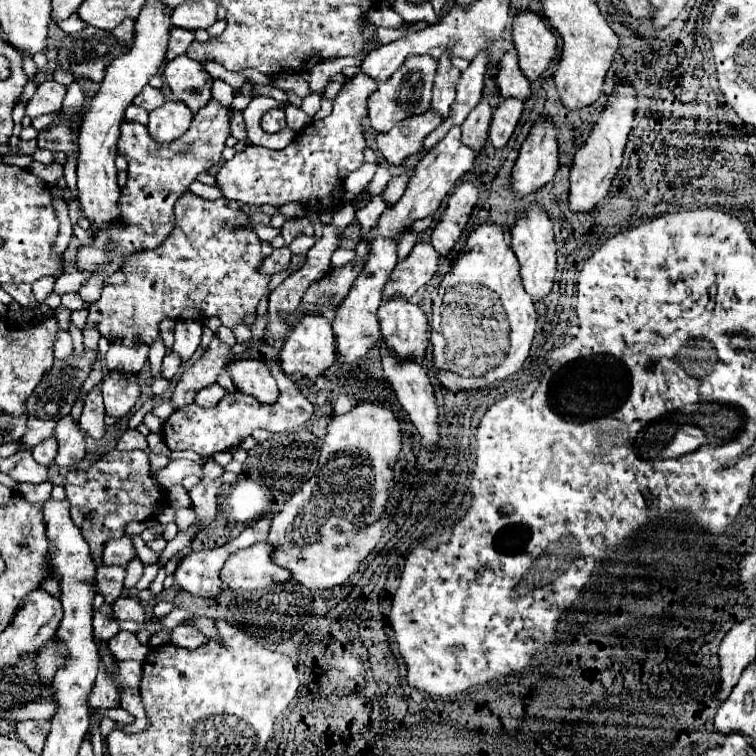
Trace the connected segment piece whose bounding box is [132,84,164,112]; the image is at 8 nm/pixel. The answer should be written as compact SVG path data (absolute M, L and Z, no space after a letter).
M146 84L146 86L144 86L144 92L140 92L140 94L136 96L136 100L132 100L132 102L134 102L136 106L152 112L152 110L156 110L156 108L160 108L160 106L164 104L164 96L162 96L160 90L156 90L156 88L152 88L150 84Z

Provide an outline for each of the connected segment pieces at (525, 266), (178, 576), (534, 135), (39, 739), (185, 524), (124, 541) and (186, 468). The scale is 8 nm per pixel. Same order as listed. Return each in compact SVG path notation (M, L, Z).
M530 206L524 216L518 218L516 226L512 228L512 250L518 258L520 264L520 278L524 284L524 290L532 296L534 302L544 300L546 294L550 294L552 284L554 284L554 274L556 274L556 242L554 242L554 232L552 232L552 222L548 214L538 208Z
M220 548L216 550L202 550L202 552L192 552L188 554L176 568L174 580L178 586L192 596L200 598L216 598L222 592L222 582L218 578L216 568L210 564L198 564L198 562L224 562L226 556Z
M538 120L520 148L512 168L512 192L526 198L546 186L558 170L556 130L548 120Z
M26 720L18 724L18 738L26 742L28 748L36 754L42 752L48 732L50 732L50 720Z
M185 508L176 511L175 523L180 531L187 530L196 520L194 509Z
M122 536L120 540L110 540L104 546L104 564L118 564L118 566L126 568L128 560L132 560L132 556L136 556L136 548L134 548L130 536Z
M176 460L176 462L170 462L156 476L156 482L162 484L164 488L170 488L174 484L180 484L182 478L188 476L188 474L194 474L194 476L202 478L202 464L200 462L192 462L192 460Z

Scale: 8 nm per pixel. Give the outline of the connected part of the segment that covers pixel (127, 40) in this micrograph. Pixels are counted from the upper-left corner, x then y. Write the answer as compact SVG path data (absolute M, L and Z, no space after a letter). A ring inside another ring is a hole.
M124 20L124 24L116 26L112 32L102 30L100 38L92 40L66 36L62 40L64 48L58 52L56 64L74 72L76 76L100 82L108 64L128 50L128 44L132 44L132 36L134 20Z

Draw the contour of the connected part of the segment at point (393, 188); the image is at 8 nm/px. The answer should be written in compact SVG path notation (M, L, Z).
M406 170L404 174L400 174L400 176L396 176L396 178L392 178L392 180L388 182L388 186L386 186L384 194L382 194L382 198L388 202L388 206L392 206L394 202L400 200L400 196L404 194L406 184L408 184L408 180L410 180L412 174L414 174L414 170Z

